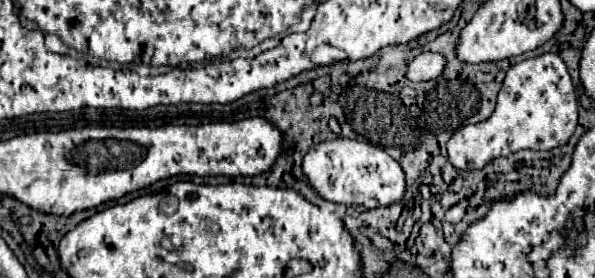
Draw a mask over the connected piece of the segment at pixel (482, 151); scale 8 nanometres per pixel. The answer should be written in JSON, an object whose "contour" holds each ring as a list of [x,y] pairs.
{"contour":[[[544,53],[534,59],[524,59],[506,71],[498,93],[496,111],[490,119],[478,125],[466,125],[448,141],[454,147],[456,169],[480,169],[490,159],[502,157],[520,149],[548,151],[564,145],[578,123],[576,93],[570,83],[568,69],[556,53]]]}

